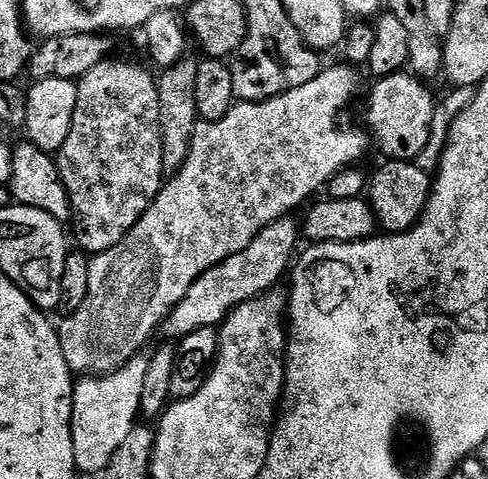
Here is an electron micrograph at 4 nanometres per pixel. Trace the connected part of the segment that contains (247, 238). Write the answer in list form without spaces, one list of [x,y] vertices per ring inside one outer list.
[[[347,63],[344,64],[336,64],[333,68],[325,67],[313,80],[306,82],[306,86],[298,86],[298,90],[290,90],[286,94],[275,96],[269,100],[260,100],[257,104],[237,103],[226,114],[226,118],[197,124],[186,162],[161,187],[159,194],[156,195],[156,201],[148,207],[146,214],[142,214],[142,218],[138,218],[134,230],[130,230],[130,234],[126,234],[126,238],[122,238],[122,242],[118,242],[118,246],[105,252],[95,253],[89,259],[90,290],[86,294],[86,302],[82,302],[82,306],[78,306],[76,312],[67,313],[63,317],[64,321],[59,321],[58,324],[64,363],[72,373],[79,374],[81,377],[106,376],[109,372],[117,372],[122,365],[129,364],[135,356],[139,356],[145,351],[144,347],[147,346],[148,339],[158,332],[164,319],[182,302],[182,298],[186,298],[186,292],[190,290],[190,286],[194,286],[194,282],[198,282],[198,278],[202,278],[202,274],[206,274],[206,270],[218,266],[218,262],[230,258],[230,254],[238,254],[238,250],[246,250],[246,246],[250,246],[250,242],[254,242],[254,238],[258,238],[258,234],[263,228],[270,226],[270,222],[289,215],[293,211],[291,208],[296,208],[299,204],[305,203],[304,205],[307,205],[317,195],[315,192],[327,180],[334,179],[347,164],[352,164],[355,160],[363,158],[364,151],[368,148],[368,140],[370,144],[369,133],[364,130],[359,132],[356,128],[343,128],[342,125],[336,124],[340,111],[360,92],[360,76],[356,73],[359,71]]]

